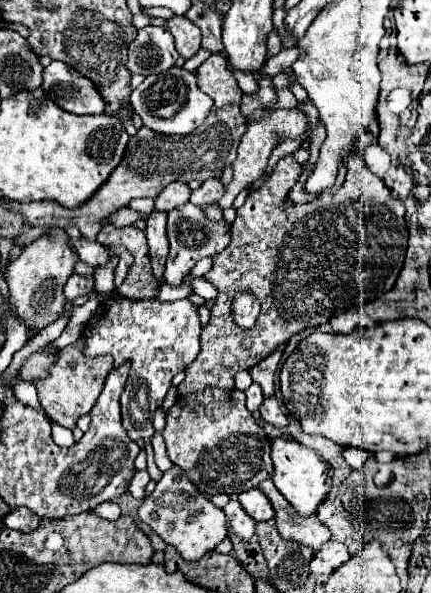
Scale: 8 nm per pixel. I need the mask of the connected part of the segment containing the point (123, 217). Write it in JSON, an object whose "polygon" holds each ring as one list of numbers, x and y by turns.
{"polygon":[[123,207,123,209,117,209,113,211,103,223,109,223,109,225,115,225,115,227,121,228,124,226,132,225,136,220,143,219,143,215,133,211,130,207]]}

